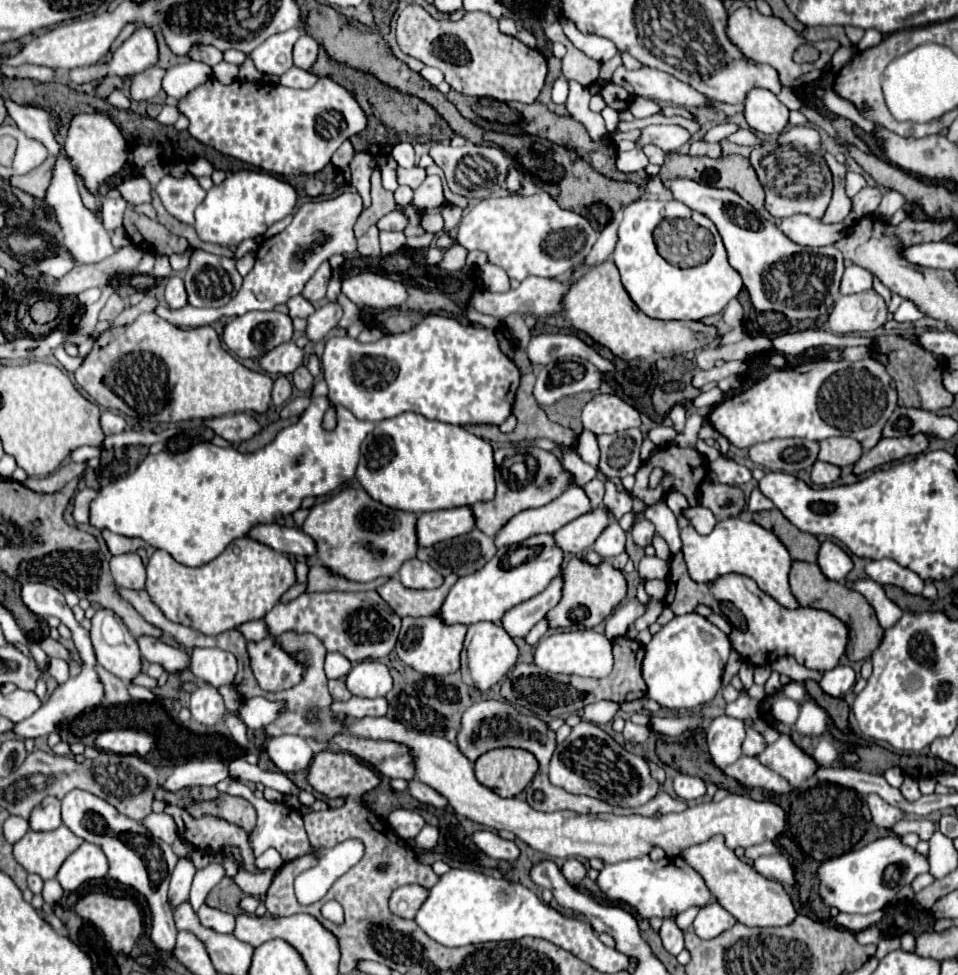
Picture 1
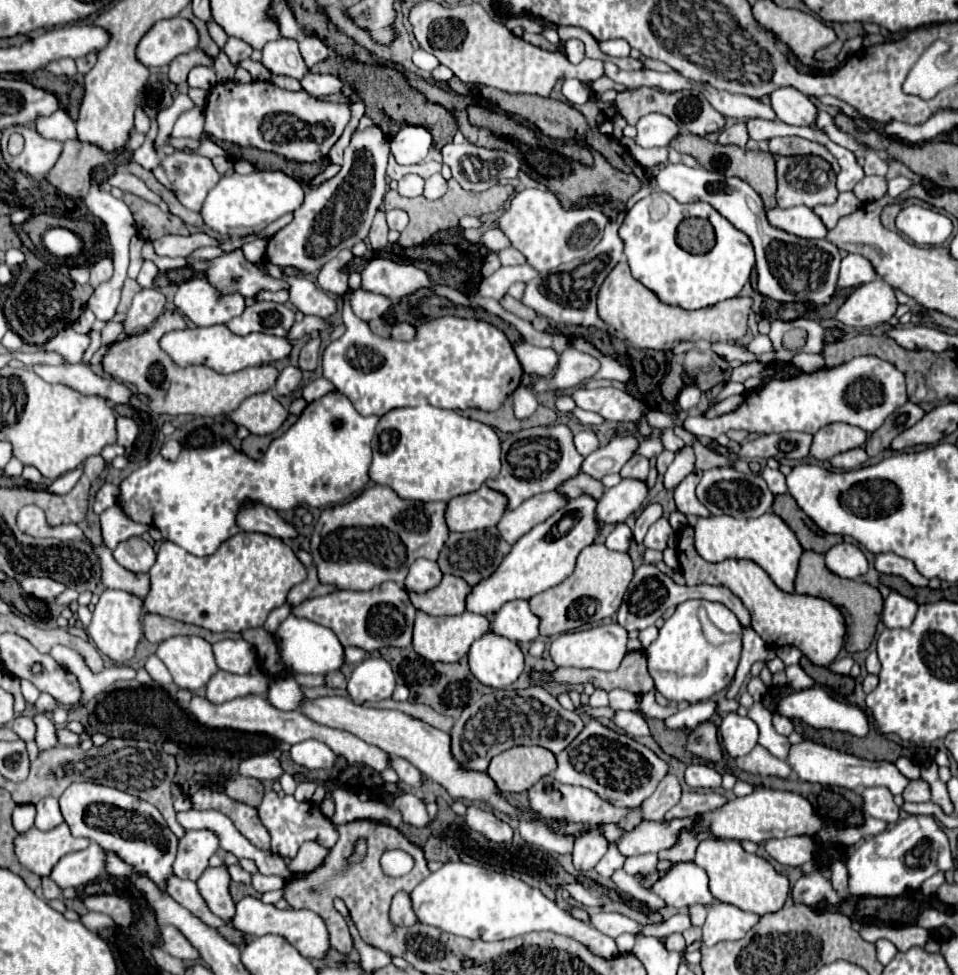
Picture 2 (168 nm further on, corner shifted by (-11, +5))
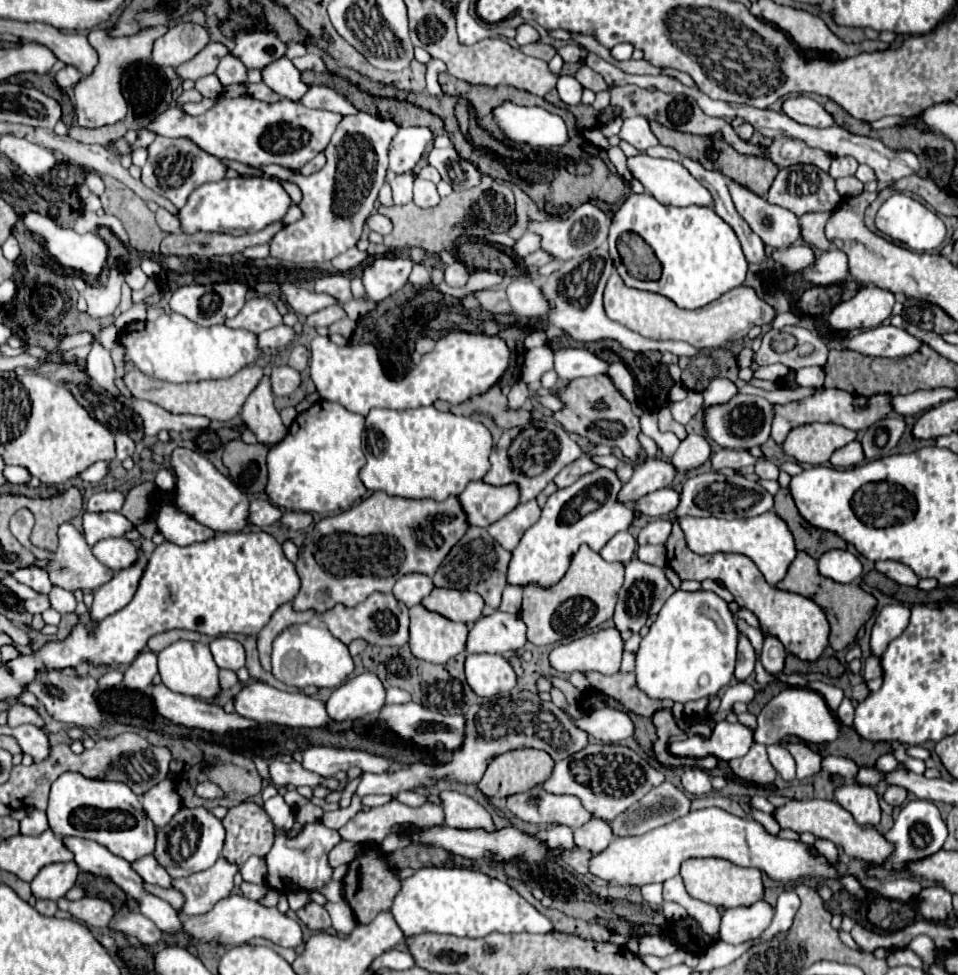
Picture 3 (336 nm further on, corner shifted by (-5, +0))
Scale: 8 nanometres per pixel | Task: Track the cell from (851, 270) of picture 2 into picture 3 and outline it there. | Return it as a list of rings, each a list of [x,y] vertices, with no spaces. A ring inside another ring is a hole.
[[[831,248],[823,254],[815,256],[813,266],[805,268],[805,280],[813,282],[815,286],[829,286],[829,284],[839,284],[849,276],[847,268],[847,258],[841,250]]]

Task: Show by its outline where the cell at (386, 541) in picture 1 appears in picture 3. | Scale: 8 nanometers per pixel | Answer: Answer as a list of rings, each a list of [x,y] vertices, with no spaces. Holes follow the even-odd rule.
[[[373,492],[369,498],[361,500],[353,508],[337,516],[323,518],[313,526],[311,540],[303,542],[299,550],[297,574],[301,578],[301,590],[291,602],[291,606],[297,612],[313,610],[315,614],[323,614],[335,608],[337,604],[353,608],[359,602],[367,600],[367,596],[371,596],[373,592],[383,592],[383,594],[391,592],[393,584],[405,574],[419,572],[425,576],[433,576],[443,558],[449,554],[449,550],[463,538],[467,528],[469,528],[467,514],[457,496],[449,496],[445,502],[433,502],[433,500],[397,498],[385,492]]]

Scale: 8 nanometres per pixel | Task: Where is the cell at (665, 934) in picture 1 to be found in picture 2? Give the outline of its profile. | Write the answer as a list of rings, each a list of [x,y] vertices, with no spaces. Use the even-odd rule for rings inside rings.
[[[673,933],[673,935],[669,935],[669,937],[665,939],[665,947],[671,949],[671,951],[679,951],[679,953],[681,953],[681,951],[687,947],[687,943],[685,943],[685,939],[683,939],[681,933]]]

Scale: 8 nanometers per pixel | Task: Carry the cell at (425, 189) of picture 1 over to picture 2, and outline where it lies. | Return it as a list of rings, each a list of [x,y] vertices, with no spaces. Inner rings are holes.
[[[435,173],[433,177],[429,177],[425,181],[425,193],[423,195],[427,199],[439,199],[439,197],[443,197],[445,191],[447,191],[447,181],[443,179],[441,173]]]

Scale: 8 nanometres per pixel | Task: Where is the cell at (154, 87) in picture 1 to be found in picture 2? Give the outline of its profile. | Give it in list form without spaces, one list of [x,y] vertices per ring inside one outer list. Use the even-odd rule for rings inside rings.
[[[199,49],[195,51],[189,51],[185,55],[179,55],[175,57],[171,63],[169,63],[169,81],[179,85],[179,83],[185,83],[187,81],[187,73],[195,67],[195,65],[213,65],[213,59],[203,55]]]

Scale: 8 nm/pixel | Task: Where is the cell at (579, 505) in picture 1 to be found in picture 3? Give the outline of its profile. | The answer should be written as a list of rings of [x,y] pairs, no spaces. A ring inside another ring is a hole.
[[[535,500],[523,502],[519,504],[515,510],[511,510],[509,514],[505,514],[501,520],[493,522],[487,532],[505,548],[505,550],[515,550],[521,536],[525,534],[525,530],[529,526],[533,526],[537,522],[537,516],[541,514],[541,508],[537,506]]]

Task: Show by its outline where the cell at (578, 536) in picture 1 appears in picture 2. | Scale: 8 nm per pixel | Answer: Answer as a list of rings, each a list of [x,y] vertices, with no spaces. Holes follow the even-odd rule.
[[[623,479],[619,485],[607,489],[603,497],[597,501],[595,519],[601,525],[615,525],[625,521],[647,497],[647,485],[635,479]]]

